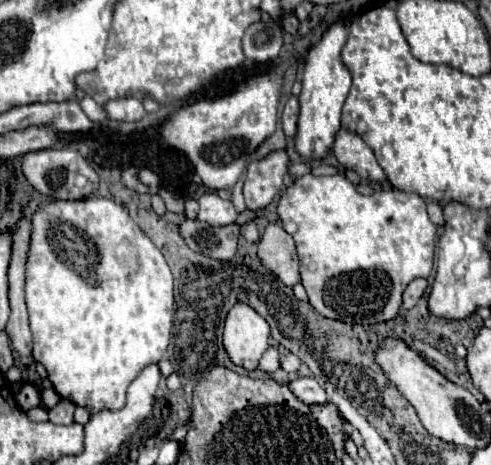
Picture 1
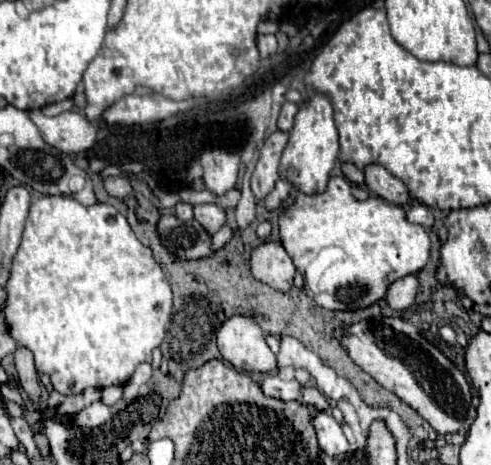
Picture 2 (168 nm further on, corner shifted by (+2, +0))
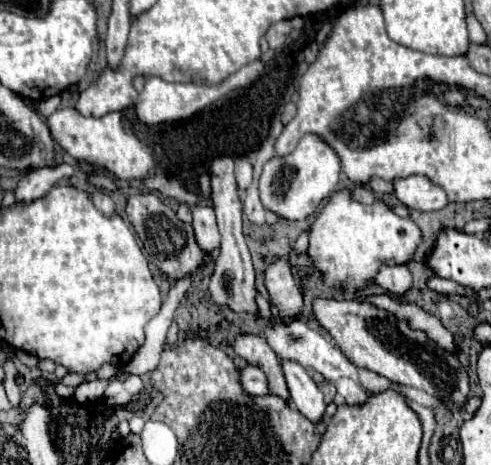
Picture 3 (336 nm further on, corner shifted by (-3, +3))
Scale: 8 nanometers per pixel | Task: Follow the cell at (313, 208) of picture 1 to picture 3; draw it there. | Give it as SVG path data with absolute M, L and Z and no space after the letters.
M342 189L330 195L322 213L310 227L308 255L314 259L314 267L324 273L326 283L342 287L346 291L362 289L384 263L404 265L420 243L420 229L412 219L398 217L382 201L362 205L352 201L350 191Z

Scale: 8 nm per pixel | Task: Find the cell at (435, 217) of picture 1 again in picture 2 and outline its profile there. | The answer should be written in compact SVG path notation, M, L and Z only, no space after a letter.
M415 202L415 204L409 208L407 218L409 218L411 222L417 222L417 224L425 226L425 228L431 228L431 226L433 226L433 222L435 222L435 218L433 218L431 210L429 210L427 206L419 204L419 202Z

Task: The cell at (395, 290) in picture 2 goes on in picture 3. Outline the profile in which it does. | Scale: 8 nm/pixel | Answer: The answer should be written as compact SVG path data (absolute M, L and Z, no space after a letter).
M382 265L374 281L392 295L404 295L412 287L412 275L406 265Z

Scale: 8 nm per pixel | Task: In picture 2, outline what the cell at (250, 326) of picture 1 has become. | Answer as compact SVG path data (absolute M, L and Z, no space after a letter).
M235 314L217 332L217 346L225 360L237 370L271 372L277 368L275 354L265 342L265 334L249 316Z

